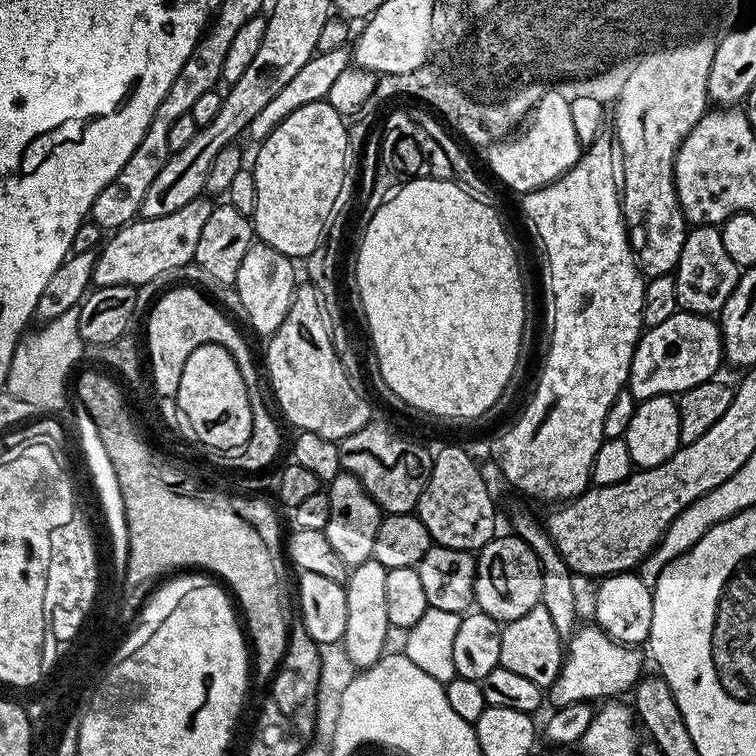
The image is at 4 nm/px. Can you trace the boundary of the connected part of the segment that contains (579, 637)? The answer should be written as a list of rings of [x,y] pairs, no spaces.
[[[595,623],[577,627],[566,646],[566,659],[560,668],[558,678],[546,690],[547,703],[553,709],[570,706],[570,702],[604,702],[609,698],[620,698],[631,693],[636,683],[645,675],[646,656],[639,647],[619,644],[596,627]]]

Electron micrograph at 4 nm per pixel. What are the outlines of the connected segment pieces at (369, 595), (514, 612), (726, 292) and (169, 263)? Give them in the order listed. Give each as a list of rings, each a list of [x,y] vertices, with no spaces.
[[[367,560],[361,564],[355,565],[347,573],[346,583],[344,584],[344,593],[346,594],[346,630],[344,631],[344,639],[342,645],[346,652],[347,658],[356,670],[370,668],[378,663],[381,656],[386,652],[384,643],[388,640],[388,632],[390,633],[390,625],[386,618],[386,574],[388,569],[382,566],[382,562],[377,560]]]
[[[507,535],[493,536],[490,542],[486,542],[475,553],[475,607],[501,622],[522,618],[522,614],[526,614],[526,610],[534,610],[542,598],[542,570],[534,550],[520,536]]]
[[[711,224],[689,227],[682,242],[682,254],[678,258],[674,273],[678,286],[680,311],[715,317],[726,305],[727,298],[738,285],[741,271],[726,254],[726,246],[722,246],[719,227]]]
[[[208,198],[191,200],[182,206],[182,210],[174,210],[174,214],[162,214],[162,218],[149,220],[137,218],[126,227],[117,228],[99,249],[92,275],[93,285],[96,288],[119,284],[141,286],[140,284],[148,284],[175,268],[191,265],[196,258],[198,238],[206,227],[206,218],[210,218],[213,207],[213,201]]]

